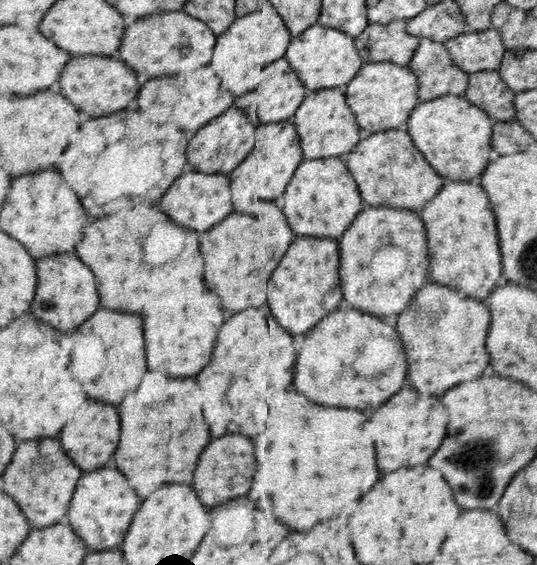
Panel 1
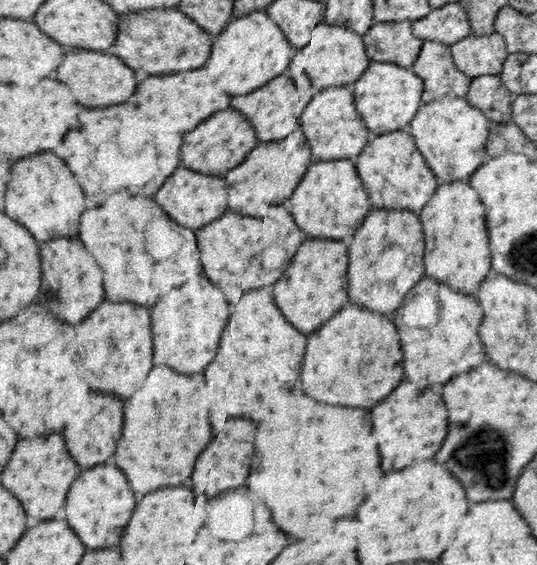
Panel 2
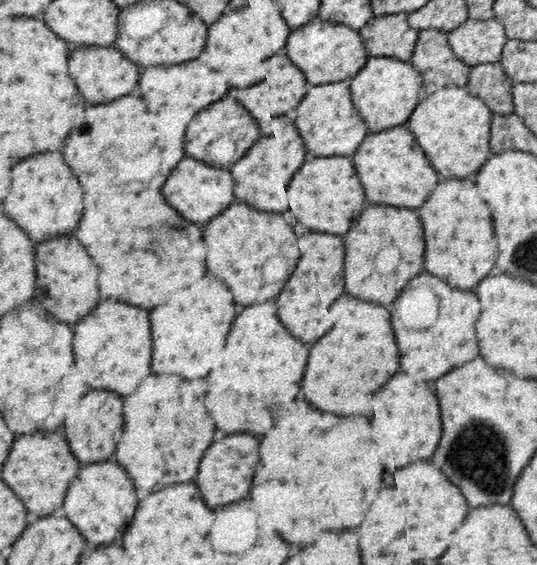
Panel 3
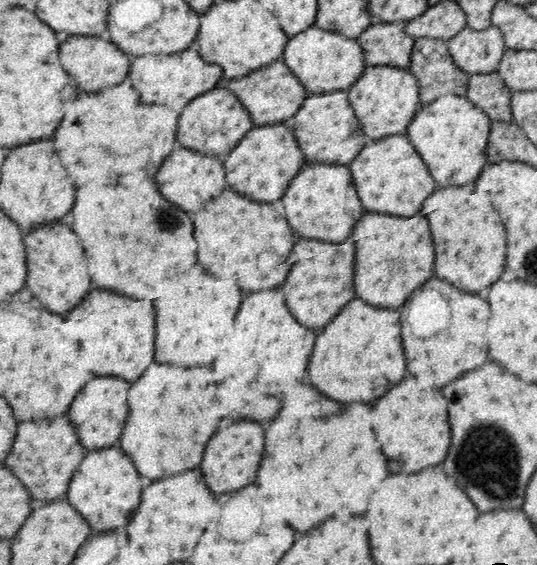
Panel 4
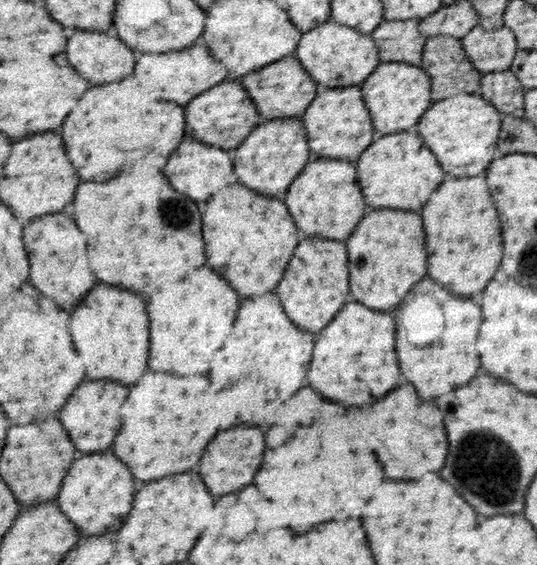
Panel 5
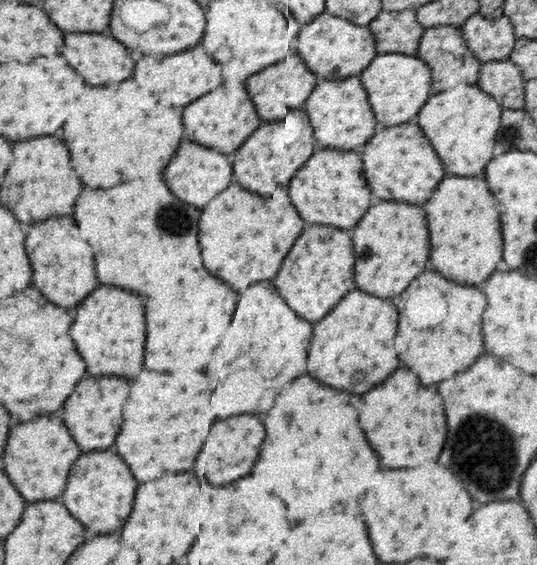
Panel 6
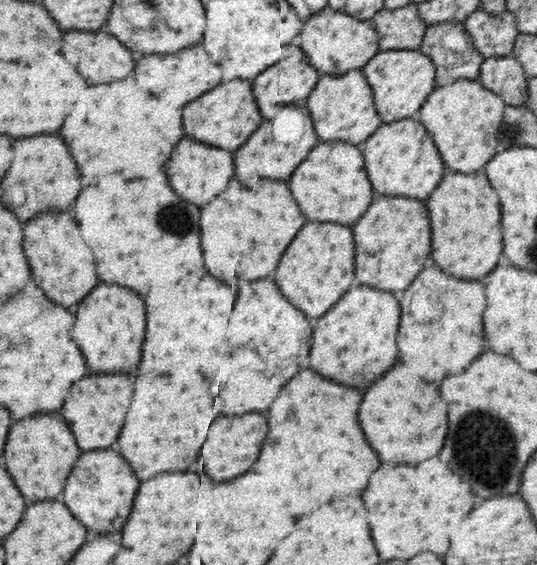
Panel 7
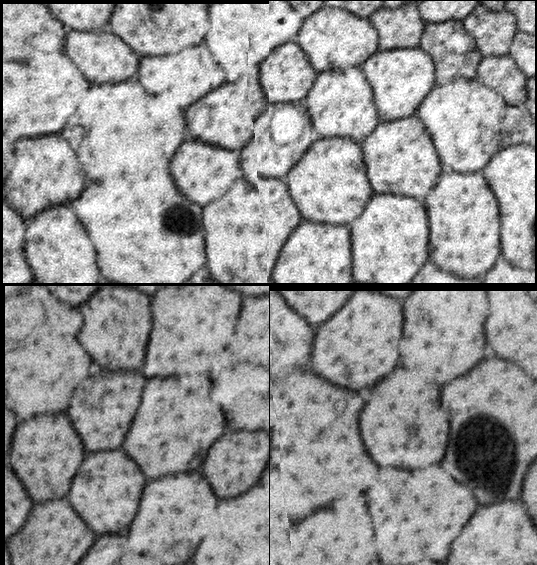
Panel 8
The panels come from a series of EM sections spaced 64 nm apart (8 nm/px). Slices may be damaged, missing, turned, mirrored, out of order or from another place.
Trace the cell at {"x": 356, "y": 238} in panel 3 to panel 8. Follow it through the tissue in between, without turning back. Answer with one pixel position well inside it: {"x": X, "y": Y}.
{"x": 391, "y": 242}

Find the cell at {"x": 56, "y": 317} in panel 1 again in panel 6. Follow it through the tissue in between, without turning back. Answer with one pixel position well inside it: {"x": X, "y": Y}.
{"x": 58, "y": 240}

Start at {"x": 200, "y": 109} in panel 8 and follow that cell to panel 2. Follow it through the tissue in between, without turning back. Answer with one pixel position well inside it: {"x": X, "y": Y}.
{"x": 219, "y": 145}

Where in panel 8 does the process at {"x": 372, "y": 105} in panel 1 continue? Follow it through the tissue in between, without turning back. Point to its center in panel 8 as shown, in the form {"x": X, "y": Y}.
{"x": 402, "y": 78}

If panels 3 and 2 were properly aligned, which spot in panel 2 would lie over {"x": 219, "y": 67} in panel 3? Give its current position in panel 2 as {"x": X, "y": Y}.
{"x": 223, "y": 73}

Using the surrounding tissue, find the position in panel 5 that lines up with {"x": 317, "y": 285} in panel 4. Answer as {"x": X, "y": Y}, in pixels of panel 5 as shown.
{"x": 311, "y": 291}

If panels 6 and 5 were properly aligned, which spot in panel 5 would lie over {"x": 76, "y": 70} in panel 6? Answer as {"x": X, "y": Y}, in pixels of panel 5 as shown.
{"x": 79, "y": 64}

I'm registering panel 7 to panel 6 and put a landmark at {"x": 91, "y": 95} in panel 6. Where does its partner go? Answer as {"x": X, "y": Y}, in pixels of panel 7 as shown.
{"x": 91, "y": 96}

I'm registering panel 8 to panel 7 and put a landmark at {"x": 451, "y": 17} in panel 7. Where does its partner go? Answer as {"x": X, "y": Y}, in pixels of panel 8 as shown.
{"x": 447, "y": 17}

